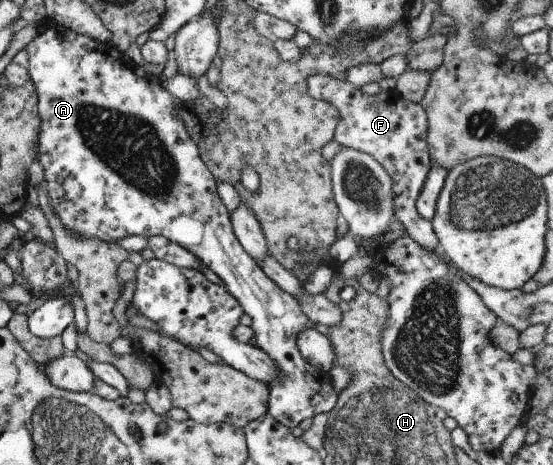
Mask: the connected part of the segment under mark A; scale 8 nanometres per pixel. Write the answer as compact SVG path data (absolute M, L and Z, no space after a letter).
M46 20L42 25L42 31L30 41L25 47L27 51L27 74L33 83L37 95L37 114L39 117L39 132L37 135L38 161L44 172L43 179L47 187L47 196L51 212L59 219L62 227L70 232L72 236L82 236L87 240L100 240L101 242L112 243L128 236L162 236L168 241L181 245L190 253L193 253L201 263L215 273L224 283L226 291L236 299L246 315L250 316L251 328L256 345L265 351L278 364L281 375L276 382L266 384L269 391L267 399L267 413L279 424L285 425L288 429L294 429L306 417L314 417L316 414L326 412L332 413L337 400L336 392L332 387L328 376L321 370L312 367L298 351L296 340L297 335L304 330L314 327L314 324L302 313L297 299L289 293L282 291L271 279L268 279L259 265L242 249L231 228L229 211L220 201L216 188L215 177L211 171L202 163L197 145L192 141L187 132L184 121L176 115L178 99L160 85L160 79L148 72L140 71L128 56L124 53L114 51L107 42L99 42L89 37L74 33L71 29L62 27L54 21Z

